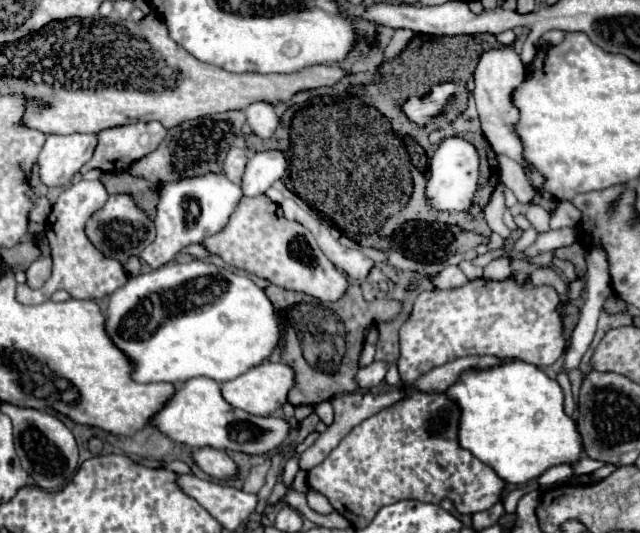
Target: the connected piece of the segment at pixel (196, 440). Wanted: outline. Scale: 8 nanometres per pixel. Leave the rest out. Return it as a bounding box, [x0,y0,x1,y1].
[152,377,292,455]

